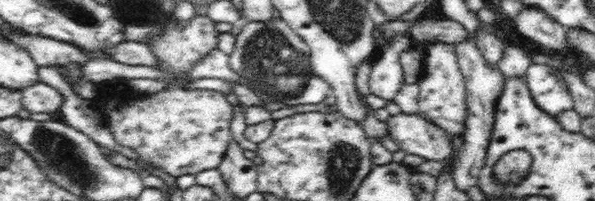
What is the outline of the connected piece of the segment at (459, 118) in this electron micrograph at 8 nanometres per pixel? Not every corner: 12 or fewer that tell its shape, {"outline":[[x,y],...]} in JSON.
{"outline":[[453,44],[424,47],[417,113],[452,135],[453,162],[412,171],[453,173],[464,142],[467,90]]}

